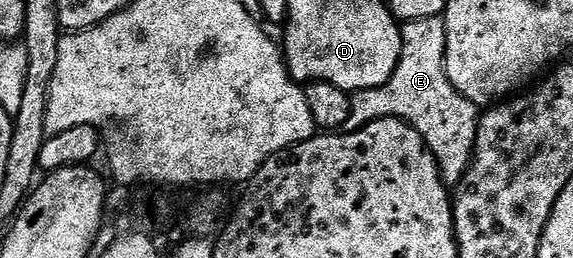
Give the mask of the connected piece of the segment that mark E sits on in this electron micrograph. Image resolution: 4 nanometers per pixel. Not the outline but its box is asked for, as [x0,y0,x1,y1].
[346,18,479,187]

